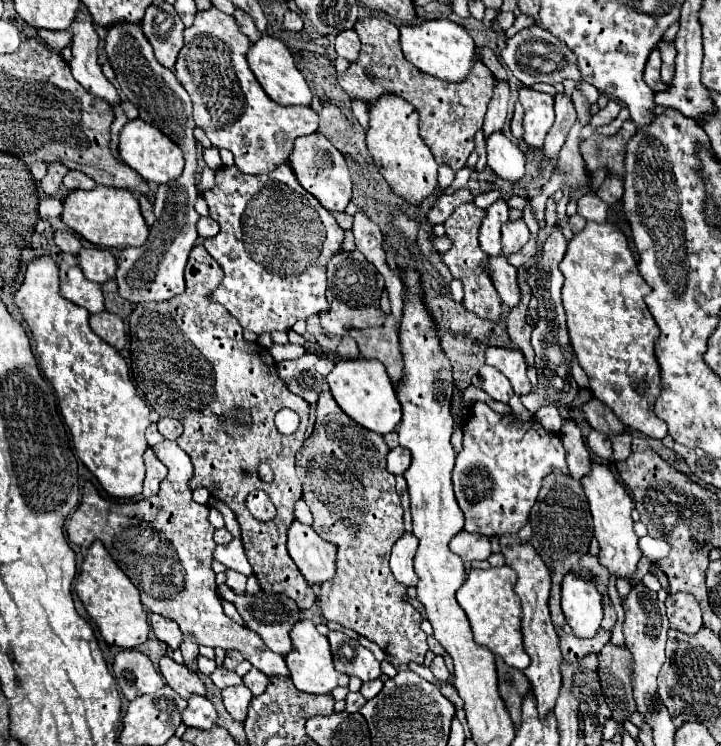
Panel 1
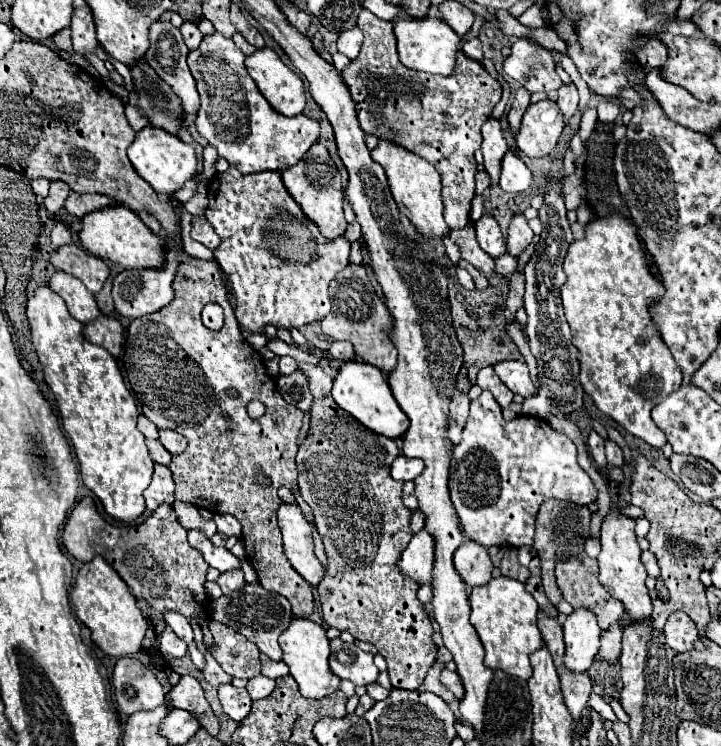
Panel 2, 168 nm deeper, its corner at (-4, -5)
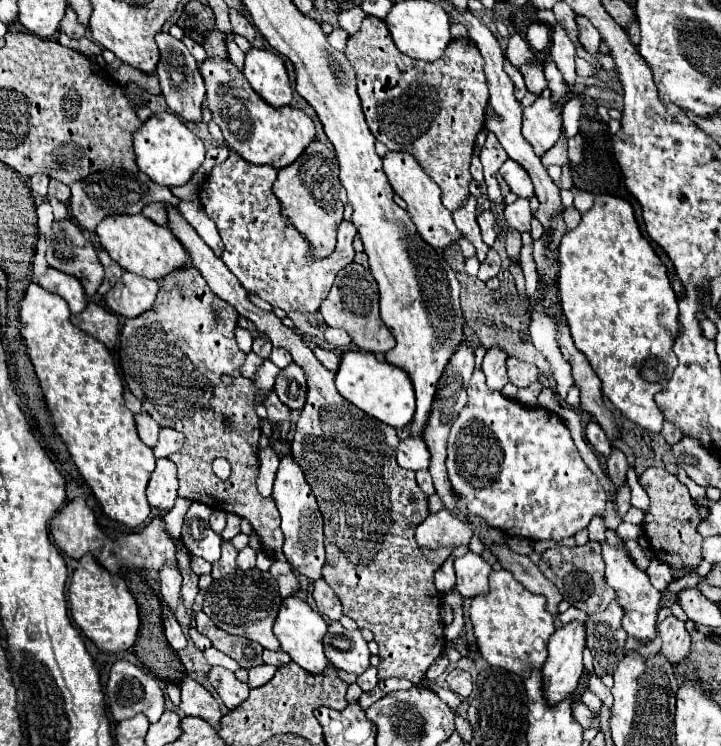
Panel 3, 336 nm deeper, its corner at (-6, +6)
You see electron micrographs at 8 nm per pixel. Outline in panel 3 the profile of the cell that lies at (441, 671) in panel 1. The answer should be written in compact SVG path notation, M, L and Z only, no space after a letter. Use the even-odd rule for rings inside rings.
M452 669L446 677L450 689L454 693L458 693L460 697L468 697L470 691L472 691L472 679L470 679L470 673L468 671L462 671L462 669Z

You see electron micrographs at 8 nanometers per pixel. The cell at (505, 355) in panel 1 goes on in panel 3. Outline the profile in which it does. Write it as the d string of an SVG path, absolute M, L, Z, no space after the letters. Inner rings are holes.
M508 357L506 367L508 367L510 383L514 383L516 387L528 387L528 385L532 385L532 383L536 381L536 377L538 377L538 367L536 367L536 365L518 361L518 359L514 359L514 357Z

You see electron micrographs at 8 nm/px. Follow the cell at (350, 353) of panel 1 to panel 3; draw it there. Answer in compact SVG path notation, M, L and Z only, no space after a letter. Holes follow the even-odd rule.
M326 329L324 333L324 339L332 345L332 347L348 347L352 343L350 335L344 331L344 329Z

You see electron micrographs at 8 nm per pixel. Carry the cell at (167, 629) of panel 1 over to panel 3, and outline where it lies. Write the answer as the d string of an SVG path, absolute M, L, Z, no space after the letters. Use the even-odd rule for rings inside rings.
M176 617L164 619L164 633L166 633L166 639L168 639L168 643L172 645L172 649L178 651L178 649L182 649L182 647L186 645L186 637L184 637L182 627L178 625Z

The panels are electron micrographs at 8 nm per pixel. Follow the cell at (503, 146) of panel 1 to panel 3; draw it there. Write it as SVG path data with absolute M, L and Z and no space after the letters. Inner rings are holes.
M512 159L504 161L504 165L500 167L500 175L504 177L504 181L508 183L508 187L510 187L518 197L532 197L532 195L534 195L532 179L528 177L526 169L524 169L520 163L516 163L516 161L512 161Z

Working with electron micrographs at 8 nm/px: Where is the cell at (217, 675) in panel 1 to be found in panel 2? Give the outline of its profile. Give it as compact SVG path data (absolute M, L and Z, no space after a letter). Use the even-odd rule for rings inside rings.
M206 654L206 666L202 668L202 674L204 674L206 682L210 682L216 688L222 686L222 684L230 684L230 680L232 680L232 676L226 674L210 654Z

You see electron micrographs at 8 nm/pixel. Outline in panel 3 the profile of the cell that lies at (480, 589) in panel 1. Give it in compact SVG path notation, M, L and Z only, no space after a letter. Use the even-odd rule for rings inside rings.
M506 569L490 573L490 591L472 599L470 619L474 625L474 637L480 655L496 667L530 675L532 667L540 667L546 661L546 645L556 631L552 615L544 609L544 597L530 593L522 587L514 575Z

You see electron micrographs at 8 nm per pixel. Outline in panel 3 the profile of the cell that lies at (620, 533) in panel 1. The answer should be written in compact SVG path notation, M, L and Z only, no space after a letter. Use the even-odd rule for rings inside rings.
M606 529L606 539L602 541L602 557L606 563L606 583L616 591L618 603L624 607L624 629L628 631L628 635L642 639L642 641L650 641L654 639L654 625L656 625L656 613L660 607L660 599L662 593L658 589L652 587L648 575L636 567L636 563L632 561L626 541L618 537L618 533L614 529Z

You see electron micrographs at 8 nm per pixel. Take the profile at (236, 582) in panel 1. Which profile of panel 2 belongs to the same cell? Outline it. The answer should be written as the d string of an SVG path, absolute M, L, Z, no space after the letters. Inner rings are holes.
M242 570L224 572L224 574L220 574L220 578L218 578L216 582L218 582L218 586L222 588L224 594L230 594L230 592L234 592L234 590L240 590L240 588L246 584Z

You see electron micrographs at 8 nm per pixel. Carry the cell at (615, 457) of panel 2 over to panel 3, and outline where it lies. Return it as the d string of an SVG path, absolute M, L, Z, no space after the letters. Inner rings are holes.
M618 447L612 449L612 455L610 455L610 459L608 459L606 465L608 465L608 477L614 483L614 487L618 487L620 483L626 481L628 463L626 463L626 455Z

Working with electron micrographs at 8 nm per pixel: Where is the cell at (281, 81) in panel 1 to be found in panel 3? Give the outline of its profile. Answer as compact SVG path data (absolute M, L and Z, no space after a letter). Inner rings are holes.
M250 49L246 53L244 75L250 81L252 89L260 97L274 105L284 107L292 101L292 85L284 65L284 59L266 49Z

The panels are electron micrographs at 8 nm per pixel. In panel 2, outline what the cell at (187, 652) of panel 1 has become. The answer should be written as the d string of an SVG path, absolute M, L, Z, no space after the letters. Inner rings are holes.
M166 612L164 616L166 624L178 634L178 638L182 638L186 644L190 644L194 640L194 634L192 634L192 628L188 624L188 620L180 614L180 612Z

